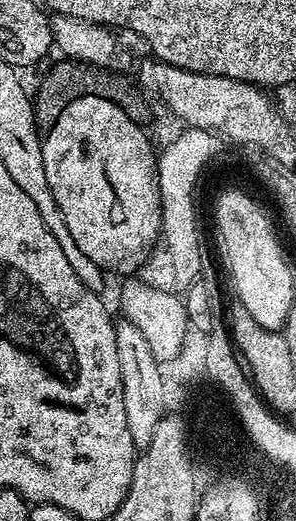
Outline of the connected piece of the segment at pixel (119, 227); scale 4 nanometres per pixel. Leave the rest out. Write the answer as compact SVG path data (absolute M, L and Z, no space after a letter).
M82 97L73 99L65 111L53 123L51 129L46 130L43 137L43 158L45 159L45 179L49 179L49 191L53 191L53 199L57 199L57 207L61 207L61 215L65 215L65 227L69 227L69 235L73 235L73 243L84 253L104 274L127 273L123 275L135 275L139 268L151 257L151 252L156 252L163 232L163 208L161 207L161 195L159 194L159 170L157 168L157 149L151 146L147 138L148 130L138 125L121 109L107 99L95 97Z

